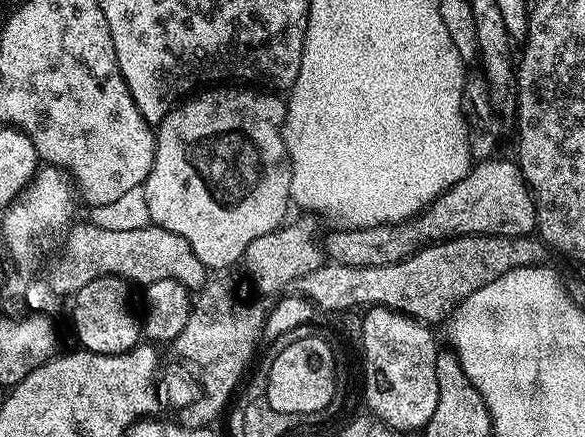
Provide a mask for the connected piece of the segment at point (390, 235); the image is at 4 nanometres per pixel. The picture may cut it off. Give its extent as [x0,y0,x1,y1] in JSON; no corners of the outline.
[326,155,537,267]

